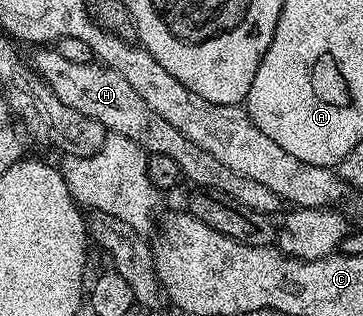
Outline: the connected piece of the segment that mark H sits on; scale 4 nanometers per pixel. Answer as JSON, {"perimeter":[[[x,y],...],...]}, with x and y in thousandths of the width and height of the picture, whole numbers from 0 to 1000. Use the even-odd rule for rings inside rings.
{"perimeter":[[[121,142],[83,174],[83,209],[110,247],[149,282],[149,307],[171,320],[171,332],[193,332],[215,358],[270,383],[295,415],[311,427],[358,434],[397,478],[421,491],[449,484],[468,497],[496,525],[496,551],[510,570],[518,566],[543,595],[567,604],[592,604],[601,617],[620,617],[625,630],[642,630],[664,642],[678,661],[708,668],[741,687],[758,684],[758,668],[777,655],[777,633],[733,598],[733,585],[711,573],[689,573],[689,560],[667,560],[667,547],[645,547],[625,522],[612,522],[567,472],[545,472],[523,434],[501,434],[457,370],[435,370],[391,307],[380,307],[380,291],[369,285],[369,269],[336,244],[336,231],[314,231],[314,218],[289,212],[273,196],[218,199],[193,193],[171,180],[140,146]]]}

